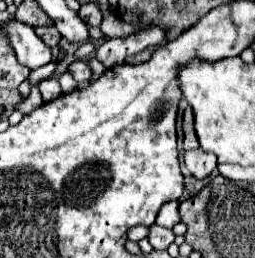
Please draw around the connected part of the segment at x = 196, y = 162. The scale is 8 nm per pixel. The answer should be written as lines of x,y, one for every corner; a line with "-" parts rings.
202,148
184,152
184,162
186,162
186,168
192,172
192,176
198,180
208,178
216,168
216,156
212,152
204,152

